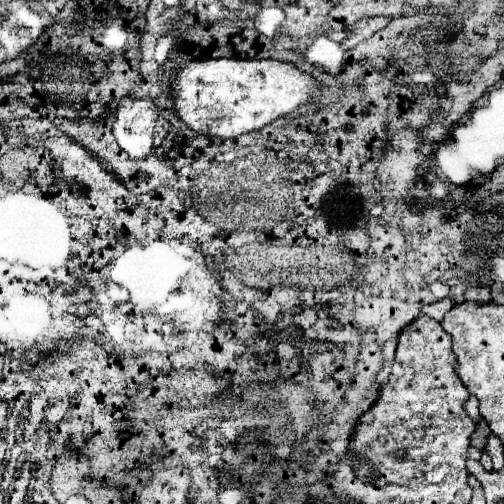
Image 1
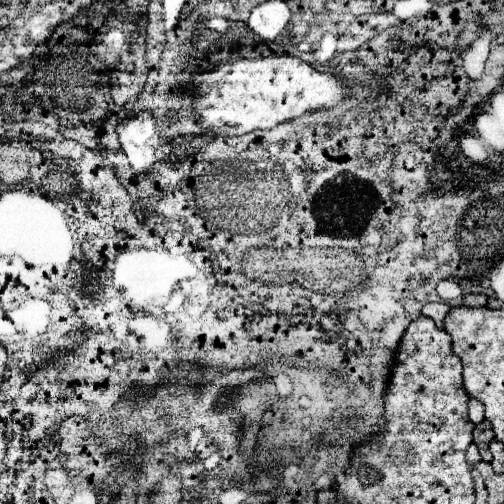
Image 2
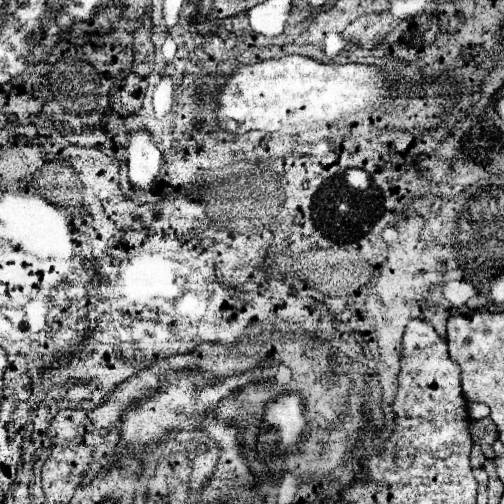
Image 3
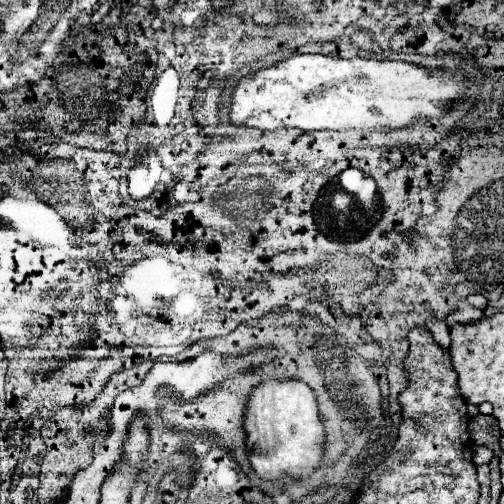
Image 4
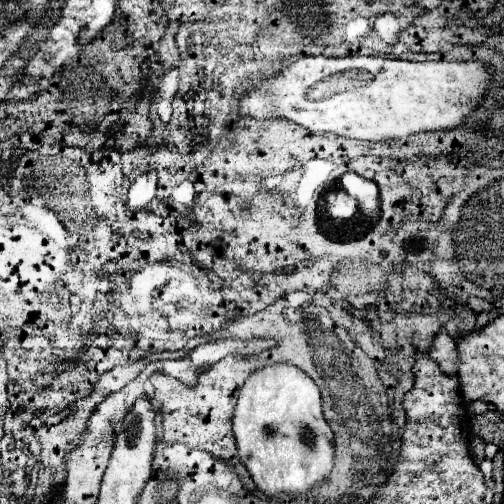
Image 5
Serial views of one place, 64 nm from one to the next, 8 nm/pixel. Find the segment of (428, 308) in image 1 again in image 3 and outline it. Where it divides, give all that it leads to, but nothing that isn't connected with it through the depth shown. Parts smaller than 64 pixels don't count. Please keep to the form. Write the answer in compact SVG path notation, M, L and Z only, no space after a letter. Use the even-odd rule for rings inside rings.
M432 308L432 310L424 312L424 318L428 322L432 322L432 326L436 328L436 332L440 336L446 336L446 320L448 320L448 316L450 316L450 310L446 310L446 308Z

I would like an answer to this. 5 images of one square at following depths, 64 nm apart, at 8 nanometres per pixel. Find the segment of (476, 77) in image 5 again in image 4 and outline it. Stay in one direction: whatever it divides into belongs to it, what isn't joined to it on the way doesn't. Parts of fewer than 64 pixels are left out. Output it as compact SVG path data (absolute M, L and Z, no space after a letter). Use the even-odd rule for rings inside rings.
M298 54L282 62L266 66L254 74L242 76L232 90L230 100L230 124L234 126L252 126L260 130L278 130L278 128L300 128L300 130L394 130L406 128L414 120L422 118L440 118L444 110L450 108L452 96L460 96L468 80L462 74L450 72L428 72L426 68L390 62L390 60L366 60L366 58L332 58L322 54Z

